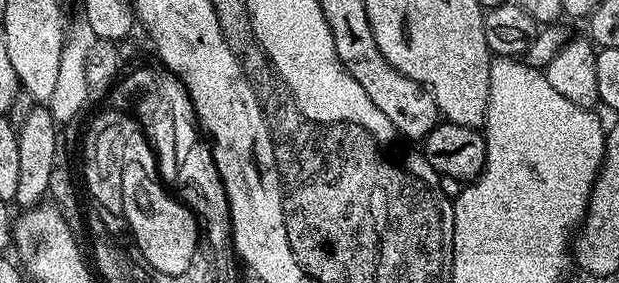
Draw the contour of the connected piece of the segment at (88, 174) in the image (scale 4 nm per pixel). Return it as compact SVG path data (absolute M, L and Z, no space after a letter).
M113 107L107 108L107 113L102 113L98 118L95 119L94 122L91 123L90 126L86 129L86 142L82 145L82 177L86 180L86 189L88 192L94 196L93 204L97 206L97 208L107 212L107 213L117 213L121 214L122 212L122 168L126 166L126 162L132 161L135 159L146 159L151 156L152 150L150 148L150 142L146 140L145 133L142 132L142 126L138 124L137 121L134 120L131 114L120 110L115 109Z

